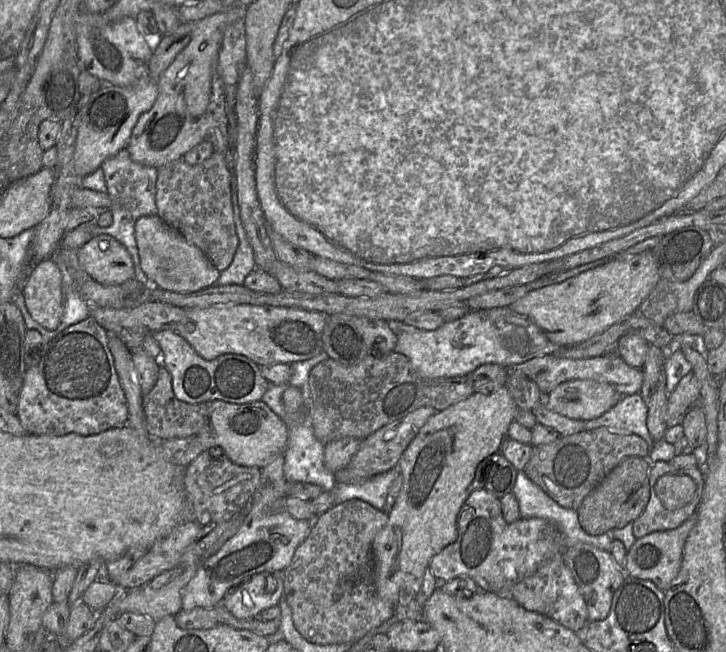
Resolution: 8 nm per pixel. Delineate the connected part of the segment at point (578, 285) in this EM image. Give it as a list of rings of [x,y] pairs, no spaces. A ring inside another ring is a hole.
[[[646,250],[639,254],[632,255],[630,257],[612,257],[612,258],[602,258],[608,259],[604,264],[588,269],[576,276],[570,277],[562,282],[550,284],[541,288],[534,289],[528,292],[526,295],[512,303],[509,307],[516,313],[526,315],[529,317],[546,335],[546,337],[552,342],[559,346],[571,346],[580,342],[583,342],[602,331],[606,330],[608,327],[612,326],[617,322],[621,322],[627,319],[630,315],[635,313],[644,299],[649,295],[652,289],[655,287],[660,279],[658,271],[658,262],[651,250]]]

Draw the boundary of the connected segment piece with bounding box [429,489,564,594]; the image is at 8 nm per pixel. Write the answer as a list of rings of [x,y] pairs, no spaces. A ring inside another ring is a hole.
[[[485,489],[474,490],[457,518],[457,539],[436,554],[429,563],[433,576],[445,583],[455,578],[474,580],[481,591],[507,594],[508,590],[554,556],[563,555],[563,534],[552,521],[520,518],[507,523],[500,500]]]

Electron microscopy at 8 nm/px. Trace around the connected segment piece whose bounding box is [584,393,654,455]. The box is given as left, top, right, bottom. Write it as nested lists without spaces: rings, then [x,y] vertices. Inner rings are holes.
[[[639,393],[624,395],[609,411],[584,422],[585,430],[606,427],[621,434],[636,434],[648,444],[648,455],[654,441],[647,427],[648,408]]]

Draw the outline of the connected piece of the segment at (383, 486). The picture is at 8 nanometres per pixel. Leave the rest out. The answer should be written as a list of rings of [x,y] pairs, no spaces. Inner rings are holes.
[[[396,466],[394,469],[363,480],[360,483],[337,483],[331,491],[334,504],[338,505],[352,499],[359,499],[384,512],[388,491],[398,475],[399,469]]]

